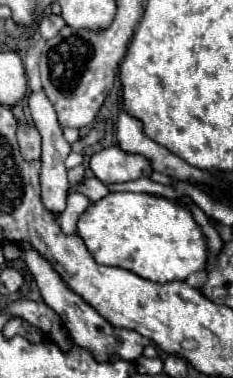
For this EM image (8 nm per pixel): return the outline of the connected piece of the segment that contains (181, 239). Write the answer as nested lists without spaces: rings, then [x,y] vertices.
[[[149,193],[105,195],[79,217],[77,233],[97,263],[123,267],[157,283],[183,281],[189,273],[203,271],[207,263],[207,245],[191,211]]]

